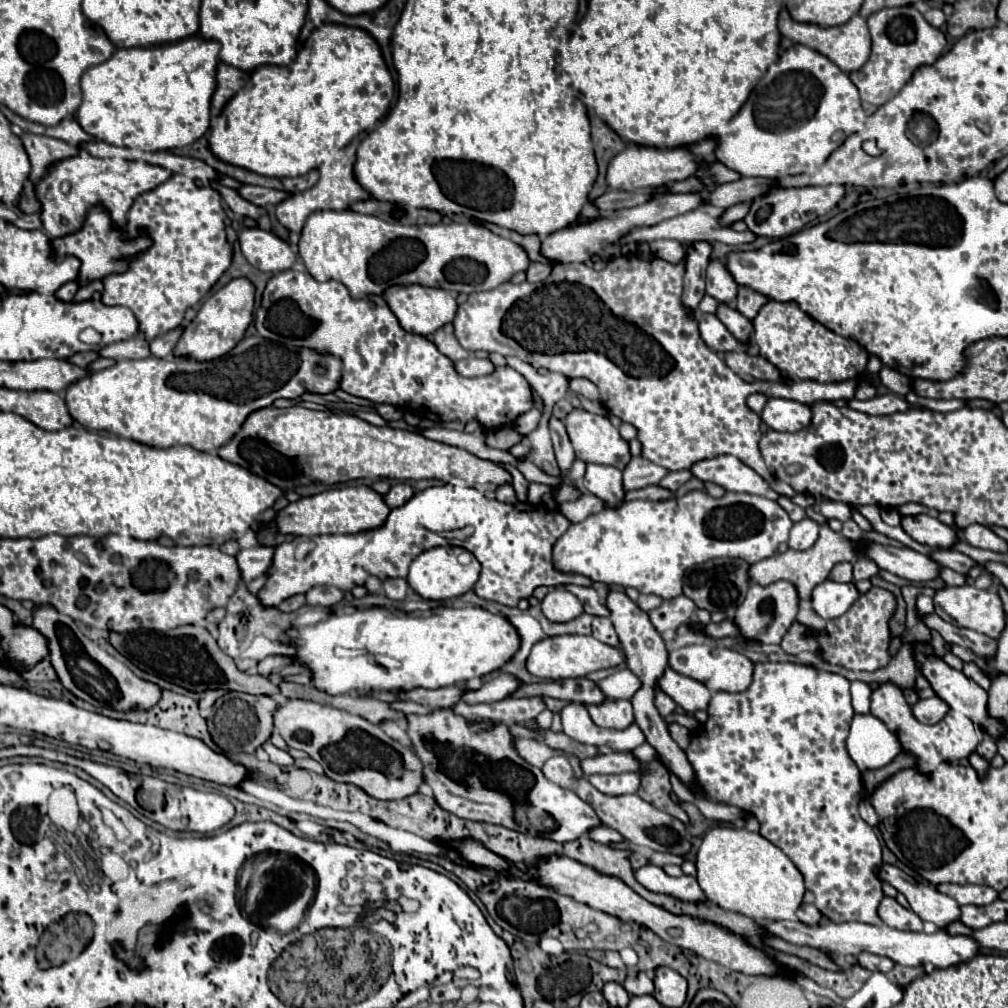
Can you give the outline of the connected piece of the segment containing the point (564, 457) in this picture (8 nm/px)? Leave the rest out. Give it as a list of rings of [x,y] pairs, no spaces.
[[[551,418],[549,422],[549,430],[551,430],[551,438],[553,438],[553,448],[555,448],[555,456],[557,456],[557,464],[561,470],[561,476],[567,476],[573,460],[575,460],[575,452],[571,446],[571,440],[565,432],[563,422]]]

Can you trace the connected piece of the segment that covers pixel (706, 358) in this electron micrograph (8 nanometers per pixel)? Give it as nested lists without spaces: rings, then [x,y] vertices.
[[[619,256],[619,258],[613,258],[605,270],[593,270],[585,264],[555,264],[553,270],[551,270],[551,276],[543,282],[537,282],[537,284],[529,284],[529,282],[523,282],[523,284],[511,284],[511,282],[505,282],[501,286],[497,286],[495,290],[489,290],[489,292],[475,292],[475,294],[469,294],[467,302],[463,302],[457,310],[457,316],[453,320],[453,332],[455,332],[455,338],[459,340],[459,344],[469,350],[469,352],[477,352],[477,350],[485,350],[485,352],[499,352],[503,356],[515,356],[515,358],[521,358],[525,362],[529,362],[533,368],[545,368],[545,370],[551,370],[551,372],[561,372],[565,374],[567,378],[587,378],[591,380],[599,392],[601,392],[601,402],[605,406],[605,410],[609,414],[615,414],[617,418],[621,418],[623,422],[631,422],[637,430],[639,430],[639,440],[643,444],[643,456],[667,470],[685,470],[685,468],[691,468],[693,462],[699,462],[699,460],[705,460],[705,458],[715,458],[715,456],[721,456],[721,454],[733,454],[737,456],[743,464],[747,464],[749,468],[753,468],[757,474],[761,474],[763,478],[769,480],[769,468],[759,452],[759,440],[762,438],[761,432],[761,418],[757,416],[753,410],[747,408],[745,400],[749,394],[755,394],[755,392],[761,392],[765,396],[781,396],[781,398],[787,398],[787,400],[795,400],[795,402],[801,402],[805,406],[811,406],[815,402],[835,402],[835,400],[851,400],[855,396],[855,390],[859,386],[859,380],[845,380],[845,382],[831,382],[831,384],[819,384],[819,382],[809,382],[809,380],[795,380],[791,384],[785,384],[785,382],[761,382],[761,380],[755,380],[755,382],[745,382],[743,378],[739,378],[733,370],[729,370],[729,366],[725,366],[725,360],[719,358],[719,354],[715,354],[713,350],[709,350],[705,346],[705,342],[699,338],[699,330],[697,330],[697,320],[695,316],[691,314],[691,310],[681,302],[681,292],[683,292],[683,274],[685,274],[685,266],[683,262],[681,264],[669,264],[661,258],[653,258],[653,260],[641,260],[637,256]]]

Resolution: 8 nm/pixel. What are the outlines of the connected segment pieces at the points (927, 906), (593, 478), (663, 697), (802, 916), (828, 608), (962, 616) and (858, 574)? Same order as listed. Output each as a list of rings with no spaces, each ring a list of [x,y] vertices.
[[[883,864],[879,876],[891,886],[895,886],[901,894],[905,894],[911,910],[923,922],[933,922],[939,928],[947,928],[949,924],[961,920],[961,906],[953,898],[937,892],[937,888],[933,886],[919,884],[915,878],[911,878],[897,866]]]
[[[587,464],[587,472],[583,478],[583,490],[595,494],[605,502],[607,508],[619,508],[625,498],[625,488],[621,482],[621,470],[613,466]]]
[[[657,688],[657,692],[655,692],[655,706],[657,706],[657,710],[659,710],[659,714],[661,716],[669,716],[669,714],[673,714],[673,710],[677,708],[677,704],[673,702],[673,698],[669,698],[663,690],[659,690]]]
[[[801,904],[797,910],[797,918],[803,924],[819,924],[821,922],[821,912],[813,904]]]
[[[825,580],[823,584],[819,584],[813,590],[811,606],[821,618],[831,620],[831,618],[837,618],[837,616],[845,614],[859,596],[861,594],[859,594],[859,590],[855,588],[853,582],[841,584],[841,582]]]
[[[945,586],[937,590],[935,598],[935,614],[941,616],[943,620],[961,626],[961,628],[971,628],[975,632],[987,634],[989,638],[999,638],[1003,628],[1005,628],[1005,612],[1003,612],[1003,602],[995,590],[979,590],[975,586]]]
[[[857,558],[853,562],[853,580],[867,580],[879,572],[879,566],[867,558]]]

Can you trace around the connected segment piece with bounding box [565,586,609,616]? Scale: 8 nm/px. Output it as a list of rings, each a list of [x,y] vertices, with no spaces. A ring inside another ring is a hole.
[[[565,586],[565,590],[569,590],[571,594],[575,594],[581,600],[581,604],[583,604],[583,608],[585,608],[587,614],[593,614],[593,616],[609,616],[609,608],[605,604],[601,604],[601,600],[599,600],[599,596],[597,596],[597,592],[593,588]]]

